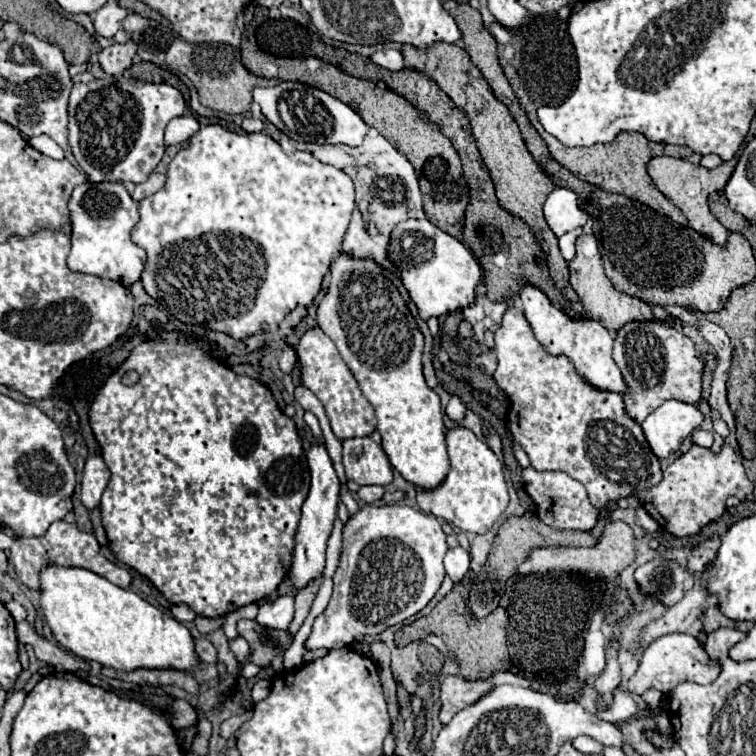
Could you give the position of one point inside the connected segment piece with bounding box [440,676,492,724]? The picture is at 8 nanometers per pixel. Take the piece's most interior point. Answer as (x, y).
(457, 693)

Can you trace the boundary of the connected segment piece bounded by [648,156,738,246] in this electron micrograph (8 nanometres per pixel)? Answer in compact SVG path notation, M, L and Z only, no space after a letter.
M660 156L660 158L652 158L652 160L648 162L648 174L650 174L650 178L654 180L656 188L658 188L674 206L678 206L678 208L684 212L684 216L688 218L688 224L690 224L692 230L700 232L702 236L706 236L706 238L712 240L714 244L724 246L730 232L728 232L728 230L716 220L716 216L710 212L710 208L708 208L708 196L710 196L712 192L718 192L718 190L724 190L724 188L726 188L728 180L730 180L730 176L732 176L732 172L734 172L734 168L736 168L736 164L738 164L738 156L732 158L732 160L728 160L728 162L722 162L718 168L708 170L708 168L696 166L696 164L688 162L688 160L670 158L670 156Z

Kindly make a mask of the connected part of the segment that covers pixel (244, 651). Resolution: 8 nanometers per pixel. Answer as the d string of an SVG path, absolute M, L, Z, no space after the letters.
M238 636L238 640L236 640L236 642L230 642L230 648L232 648L232 652L236 654L238 662L246 660L246 656L248 656L248 652L250 652L250 648L248 648L248 642L246 642L244 638L240 638L240 636Z

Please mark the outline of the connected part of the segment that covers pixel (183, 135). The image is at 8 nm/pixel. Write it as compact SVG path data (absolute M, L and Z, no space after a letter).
M190 114L190 116L180 116L180 118L170 120L168 126L166 126L166 134L164 134L166 146L186 142L198 128L200 128L200 126L198 126L198 120L196 120L192 114Z

